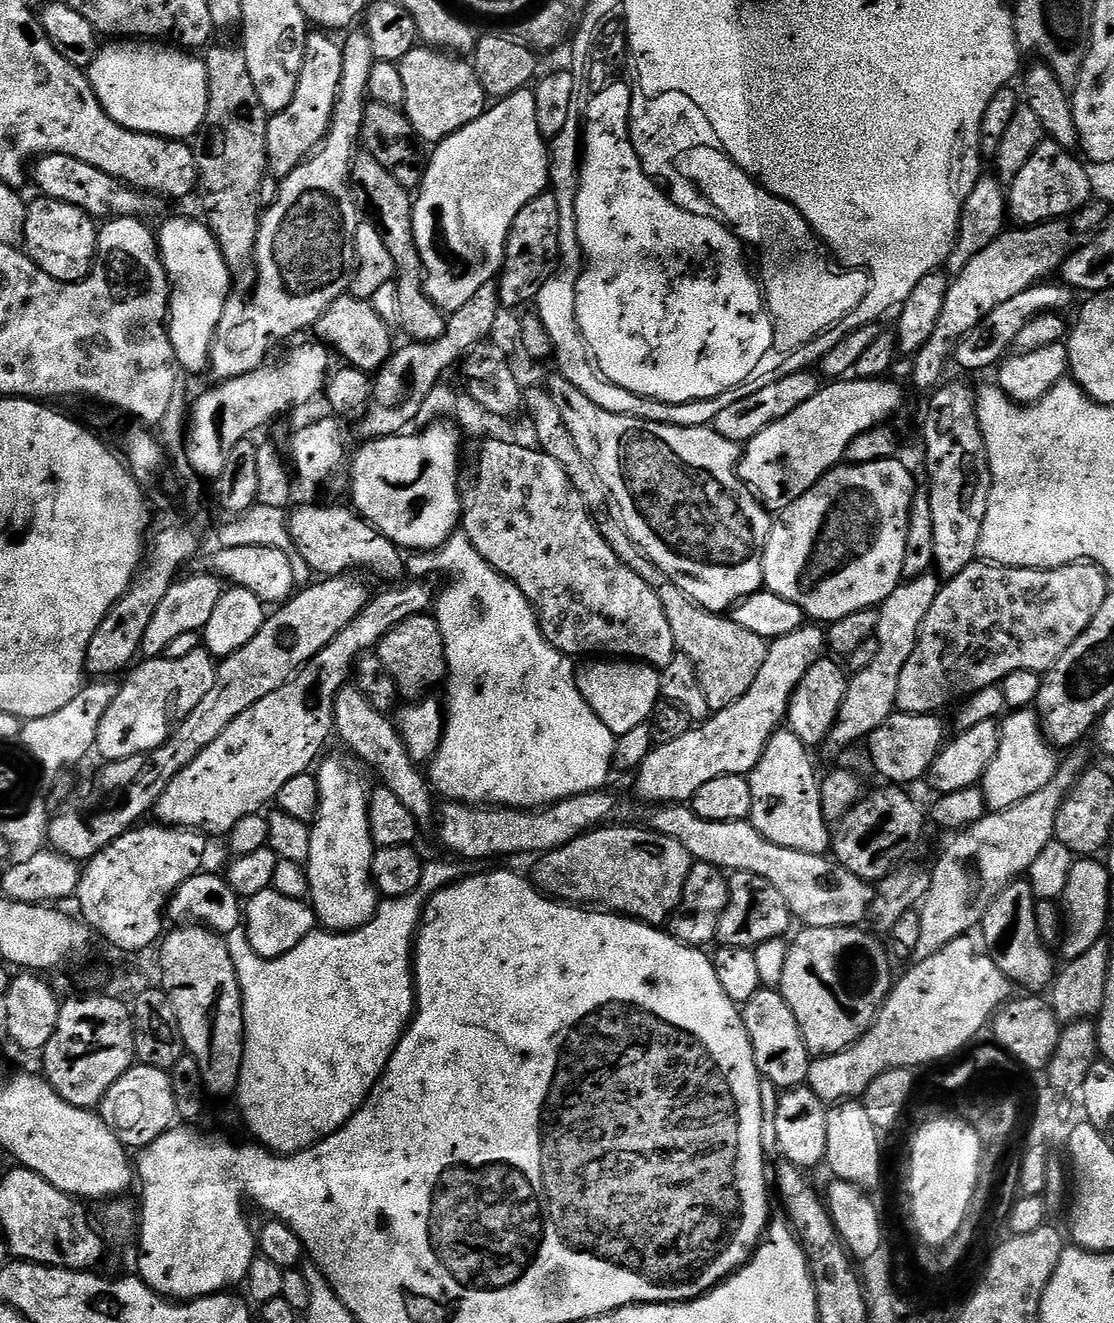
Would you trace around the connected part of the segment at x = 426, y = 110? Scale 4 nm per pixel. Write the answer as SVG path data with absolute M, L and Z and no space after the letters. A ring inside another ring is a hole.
M417 46L400 60L399 66L406 86L402 111L416 131L417 141L435 146L450 134L462 130L462 126L470 126L474 118L486 111L482 82L478 82L478 74L467 59L427 46Z

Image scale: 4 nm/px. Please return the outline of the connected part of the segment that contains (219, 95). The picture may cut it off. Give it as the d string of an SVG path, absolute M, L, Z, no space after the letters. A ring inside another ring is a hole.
M213 43L202 56L204 65L206 66L206 78L208 79L208 109L206 110L204 124L194 137L196 169L198 170L196 192L198 193L198 197L200 196L201 206L204 207L204 213L202 213L203 219L206 221L209 230L214 234L214 238L224 255L224 260L227 262L229 269L236 270L236 268L246 267L247 264L249 267L256 250L256 239L258 238L260 218L262 215L262 207L259 200L259 186L262 185L264 176L269 175L268 155L266 154L266 126L268 125L270 113L262 106L262 102L258 102L258 90L254 90L254 78L250 78L250 66L246 66L246 54L244 53L243 47L236 45L235 48L232 44L215 44Z

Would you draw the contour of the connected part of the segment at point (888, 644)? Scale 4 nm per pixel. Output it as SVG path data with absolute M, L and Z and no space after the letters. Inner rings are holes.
M925 574L917 580L904 580L896 587L894 594L890 594L890 598L879 605L880 617L874 637L878 642L878 654L874 662L866 666L866 670L855 673L849 679L842 710L838 710L838 718L826 741L826 748L830 751L848 748L859 740L861 743L892 715L896 708L898 678L902 678L902 666L906 666L906 662L910 662L910 654L914 654L924 616L930 614L930 606L934 606L934 598L940 592L941 583L941 577L936 574Z

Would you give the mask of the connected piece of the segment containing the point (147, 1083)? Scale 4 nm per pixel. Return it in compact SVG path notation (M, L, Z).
M133 1063L132 1067L126 1070L126 1074L122 1074L122 1078L118 1078L118 1082L114 1082L110 1090L106 1090L98 1114L104 1119L106 1126L114 1130L114 1134L123 1142L125 1148L145 1148L177 1123L171 1075L162 1068Z

